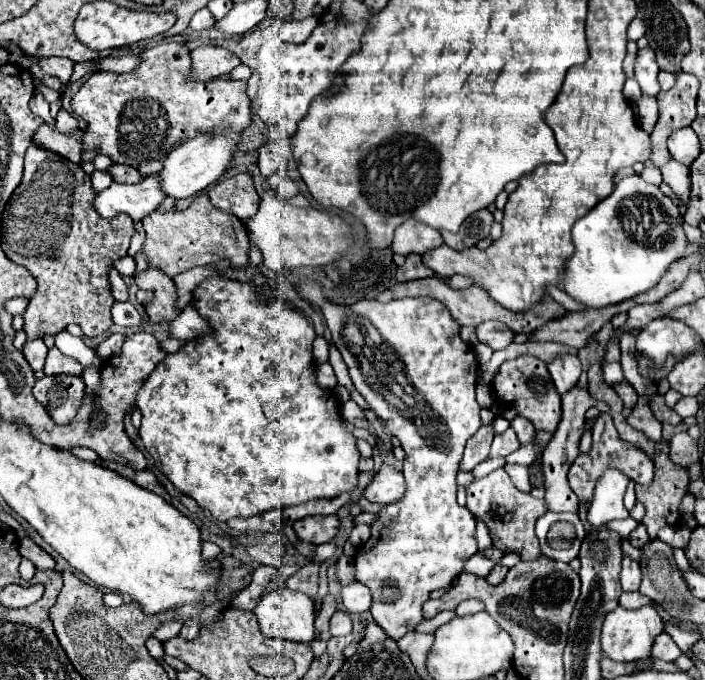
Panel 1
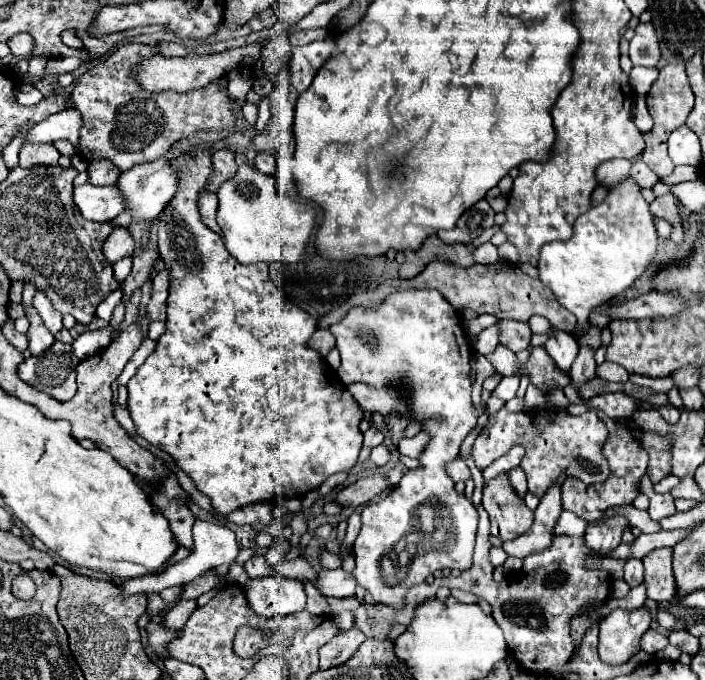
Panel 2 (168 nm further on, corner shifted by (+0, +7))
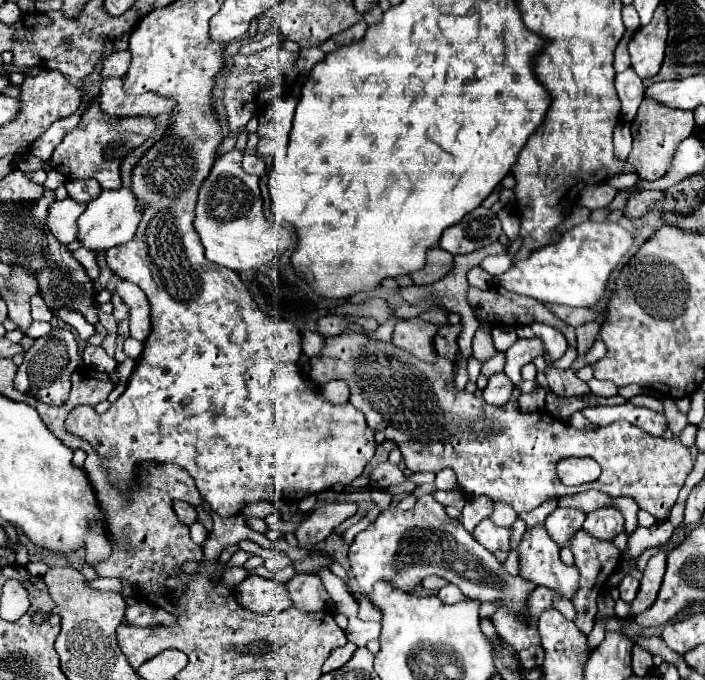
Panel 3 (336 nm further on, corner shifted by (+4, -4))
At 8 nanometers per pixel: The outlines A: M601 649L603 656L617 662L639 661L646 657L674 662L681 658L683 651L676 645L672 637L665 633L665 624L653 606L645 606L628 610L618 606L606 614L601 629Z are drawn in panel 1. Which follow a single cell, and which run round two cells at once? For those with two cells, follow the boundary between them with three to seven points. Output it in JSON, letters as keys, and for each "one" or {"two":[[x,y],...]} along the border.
{"A":{"two":[[664,630],[653,640],[650,647],[651,655]]}}

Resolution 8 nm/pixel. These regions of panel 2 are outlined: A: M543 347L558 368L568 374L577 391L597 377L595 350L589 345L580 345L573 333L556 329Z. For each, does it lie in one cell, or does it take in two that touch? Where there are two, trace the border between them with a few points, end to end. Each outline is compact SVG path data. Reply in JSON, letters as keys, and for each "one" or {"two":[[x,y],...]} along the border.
{"A":{"two":[[580,345],[574,359],[567,373]]}}

